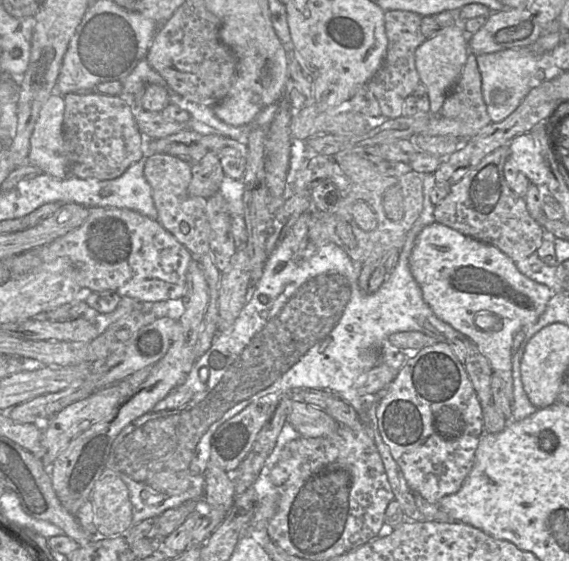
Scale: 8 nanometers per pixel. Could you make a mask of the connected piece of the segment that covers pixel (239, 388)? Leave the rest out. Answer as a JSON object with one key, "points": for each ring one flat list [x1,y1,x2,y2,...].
{"points":[[426,174,422,177,424,195,422,212,406,235,396,267,376,292,365,294,361,291,356,264,337,244,328,242,317,250,298,249,295,235,290,229,267,257,254,294,234,323,226,330,219,331,211,347,204,355,197,358,185,379,165,399,118,434,108,459,107,471,115,472,128,488,133,524,158,517,166,510,176,508,187,501,202,499,205,471,210,462,211,438,216,429,265,395,275,392,285,394,299,389,328,390,358,412,360,419,373,436,395,500,400,502,407,517,423,521,423,515,416,506,413,493,389,447,381,437,376,406,370,406,368,397,361,396,355,387,356,380,362,374,380,363,387,339,393,333,418,331,437,342,448,343,453,337,463,341,463,334,440,320,424,301,421,288,410,270,409,259,417,236,426,226,435,222,435,205,430,200,431,191,436,185,435,176]]}

